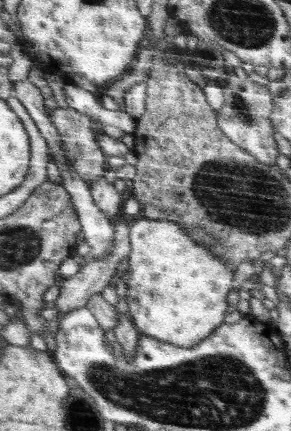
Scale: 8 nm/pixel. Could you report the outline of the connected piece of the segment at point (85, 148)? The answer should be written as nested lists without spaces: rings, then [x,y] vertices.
[[[60,106],[51,112],[59,128],[69,165],[92,186],[109,170],[108,155],[100,147],[101,132],[94,130],[94,118],[75,108]]]

